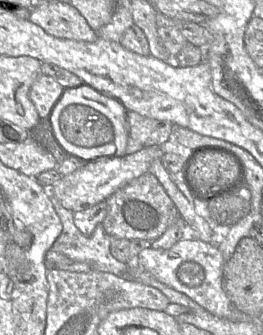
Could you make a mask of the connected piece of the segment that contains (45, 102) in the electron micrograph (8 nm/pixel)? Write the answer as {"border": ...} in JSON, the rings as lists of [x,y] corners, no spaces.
{"border":[[[41,73],[37,77],[30,88],[29,97],[40,118],[51,116],[63,89],[64,87],[50,75]]]}

